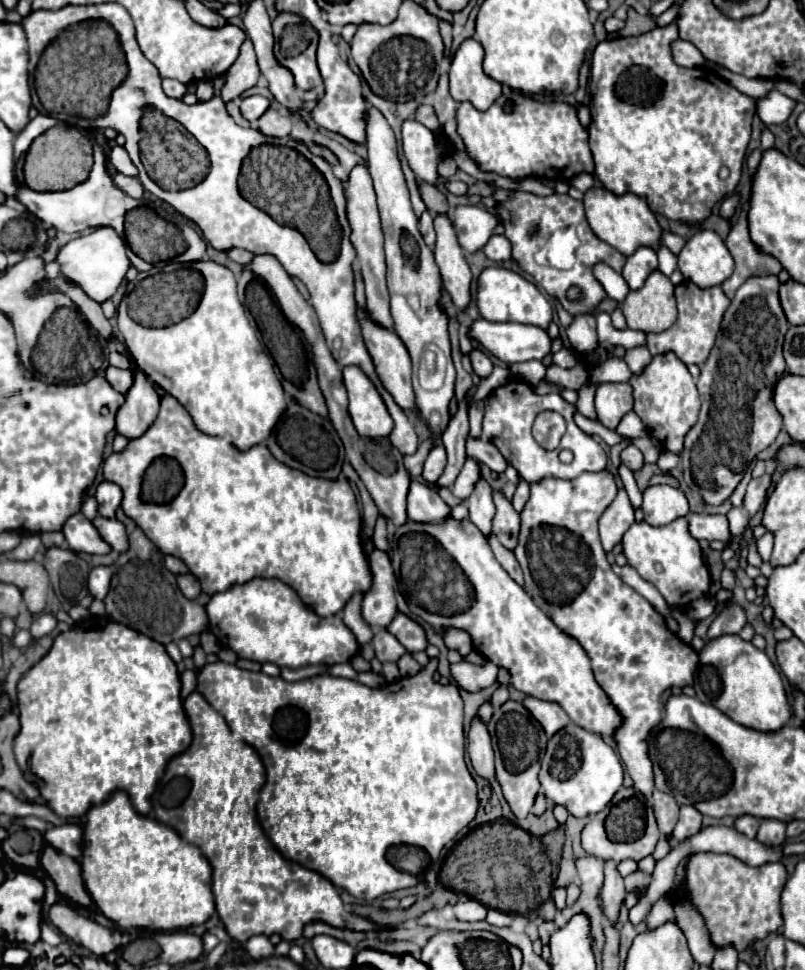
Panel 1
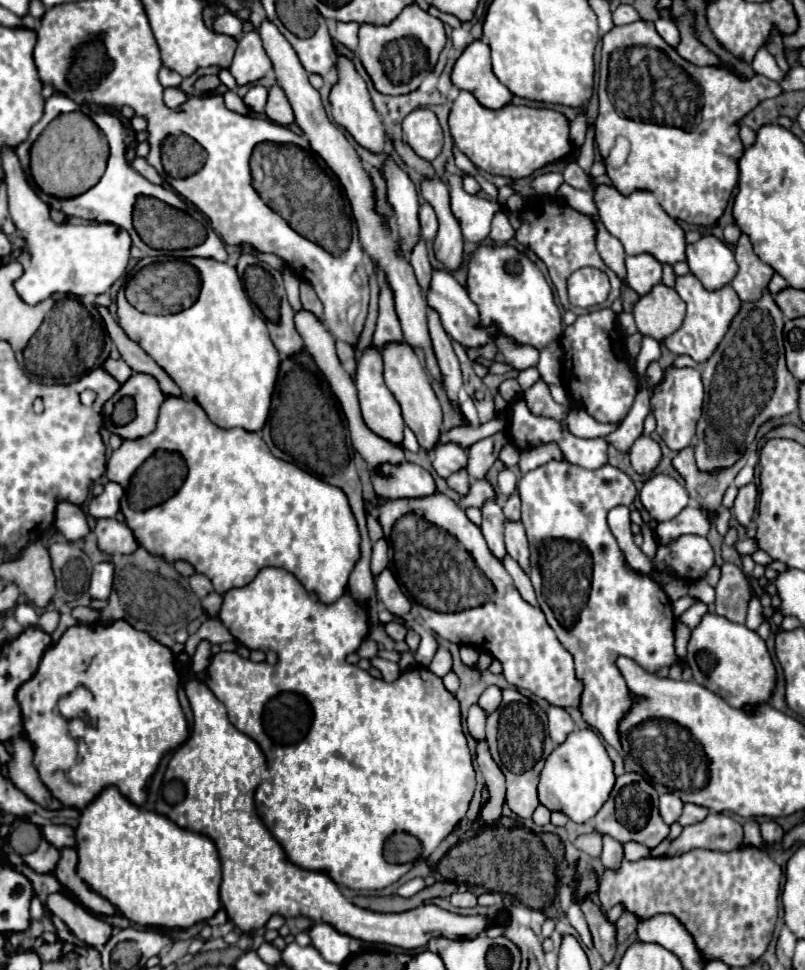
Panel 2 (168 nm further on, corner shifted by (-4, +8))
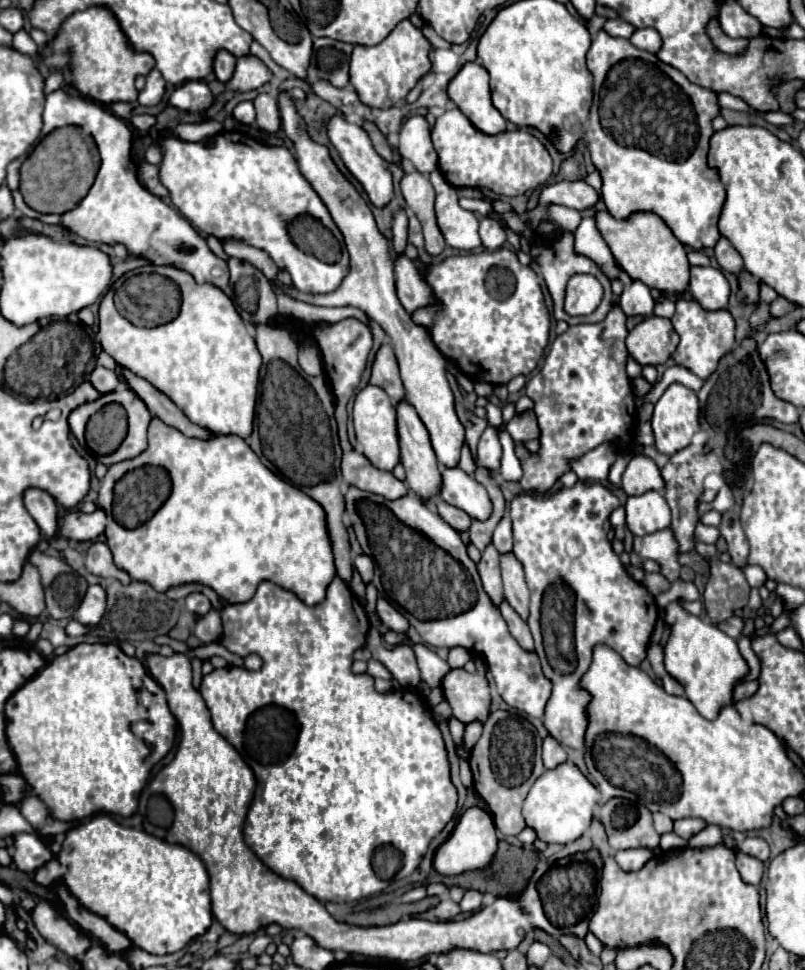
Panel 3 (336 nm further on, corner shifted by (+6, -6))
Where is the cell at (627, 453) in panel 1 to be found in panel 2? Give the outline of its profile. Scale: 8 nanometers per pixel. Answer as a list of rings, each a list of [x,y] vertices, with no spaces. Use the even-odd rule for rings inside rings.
[[[642,435],[630,447],[630,463],[632,463],[634,471],[640,475],[652,473],[658,467],[660,459],[662,459],[662,449],[652,437]]]

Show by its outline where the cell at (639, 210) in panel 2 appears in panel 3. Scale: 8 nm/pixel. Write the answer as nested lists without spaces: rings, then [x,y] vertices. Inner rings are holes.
[[[598,211],[594,215],[596,227],[610,247],[616,263],[632,277],[648,285],[650,289],[668,291],[670,295],[678,295],[688,287],[690,279],[690,263],[686,259],[684,245],[672,235],[666,223],[646,211],[636,211],[628,219],[616,219],[608,211]]]

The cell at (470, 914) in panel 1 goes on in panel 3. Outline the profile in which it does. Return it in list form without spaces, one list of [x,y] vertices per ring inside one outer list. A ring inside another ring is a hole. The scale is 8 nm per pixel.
[[[442,899],[438,907],[434,907],[434,915],[438,921],[452,921],[456,915],[460,915],[460,907],[450,899]]]

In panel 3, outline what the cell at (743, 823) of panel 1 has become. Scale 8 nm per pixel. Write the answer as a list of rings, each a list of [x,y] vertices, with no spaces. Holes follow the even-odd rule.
[[[736,849],[736,867],[746,883],[752,883],[752,885],[760,883],[764,873],[764,863],[760,859],[754,859],[752,855],[746,855],[740,849]]]

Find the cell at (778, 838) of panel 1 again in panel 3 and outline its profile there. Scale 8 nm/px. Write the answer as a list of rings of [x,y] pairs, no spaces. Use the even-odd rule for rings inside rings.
[[[746,837],[744,843],[740,843],[740,849],[752,857],[758,857],[760,861],[766,861],[770,857],[770,847],[760,837]]]

